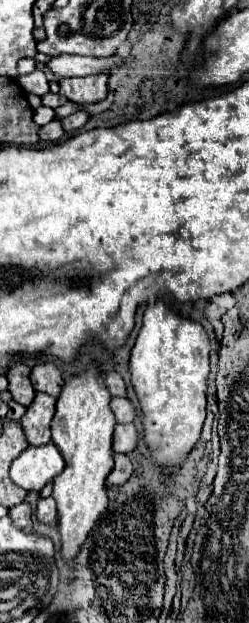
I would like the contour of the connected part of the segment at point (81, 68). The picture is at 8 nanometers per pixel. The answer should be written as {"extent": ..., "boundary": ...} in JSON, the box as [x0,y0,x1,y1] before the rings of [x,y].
{"extent":[47,56,119,78],"boundary":[[[55,56],[47,62],[47,68],[59,78],[71,76],[91,76],[97,72],[109,72],[119,66],[119,56],[115,58],[81,58],[81,56]]]}

